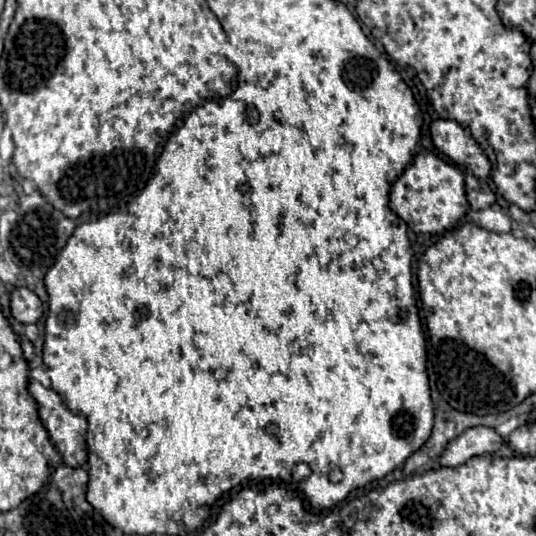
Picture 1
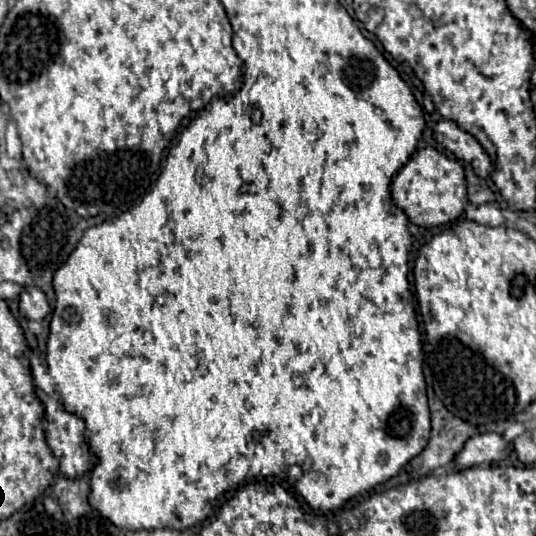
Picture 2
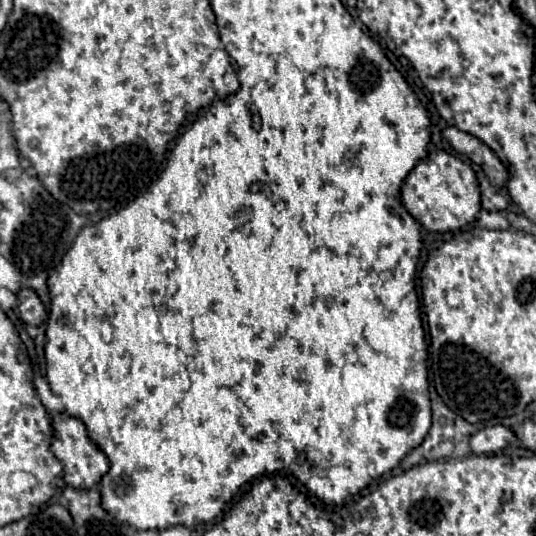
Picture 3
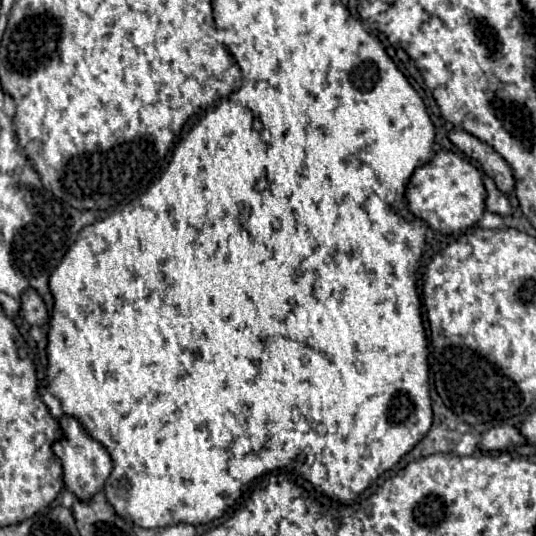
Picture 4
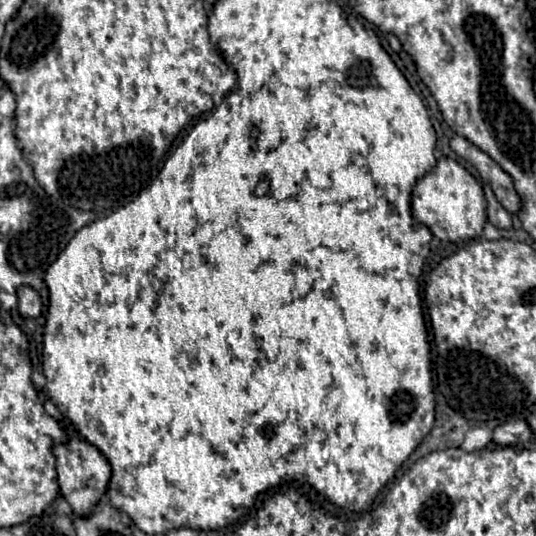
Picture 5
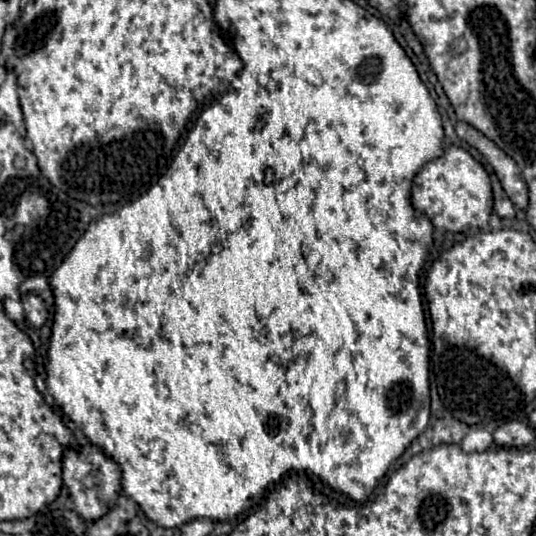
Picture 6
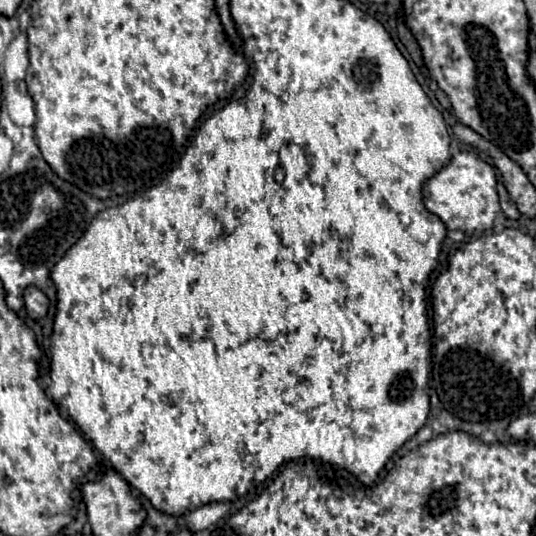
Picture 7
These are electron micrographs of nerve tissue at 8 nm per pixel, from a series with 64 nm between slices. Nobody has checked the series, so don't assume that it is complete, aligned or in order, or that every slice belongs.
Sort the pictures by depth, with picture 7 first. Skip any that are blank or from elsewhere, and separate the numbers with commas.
7, 6, 5, 4, 3, 2, 1

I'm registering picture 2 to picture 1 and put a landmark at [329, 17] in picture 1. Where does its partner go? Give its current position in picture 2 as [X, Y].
[329, 18]

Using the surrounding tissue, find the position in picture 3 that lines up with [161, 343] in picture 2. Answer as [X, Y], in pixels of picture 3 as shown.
[157, 347]

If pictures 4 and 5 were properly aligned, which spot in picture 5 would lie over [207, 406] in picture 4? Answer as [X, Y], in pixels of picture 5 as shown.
[206, 412]

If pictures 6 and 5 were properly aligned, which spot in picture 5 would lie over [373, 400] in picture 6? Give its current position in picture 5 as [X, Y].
[374, 406]

